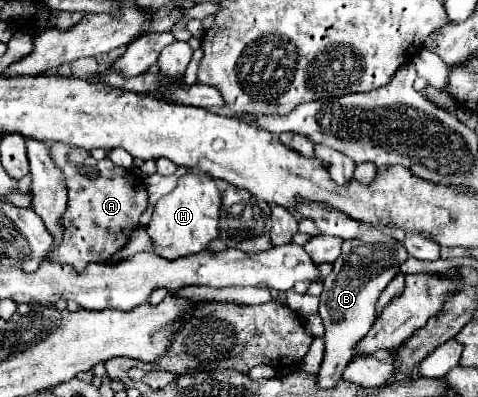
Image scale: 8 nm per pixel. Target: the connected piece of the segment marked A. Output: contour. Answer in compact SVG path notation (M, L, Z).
M50 144L52 160L60 170L66 170L68 186L68 240L54 250L52 262L70 264L82 270L88 262L108 262L128 236L138 228L138 220L148 204L146 184L140 176L116 166L110 158L96 160L84 148L68 148L68 144Z

